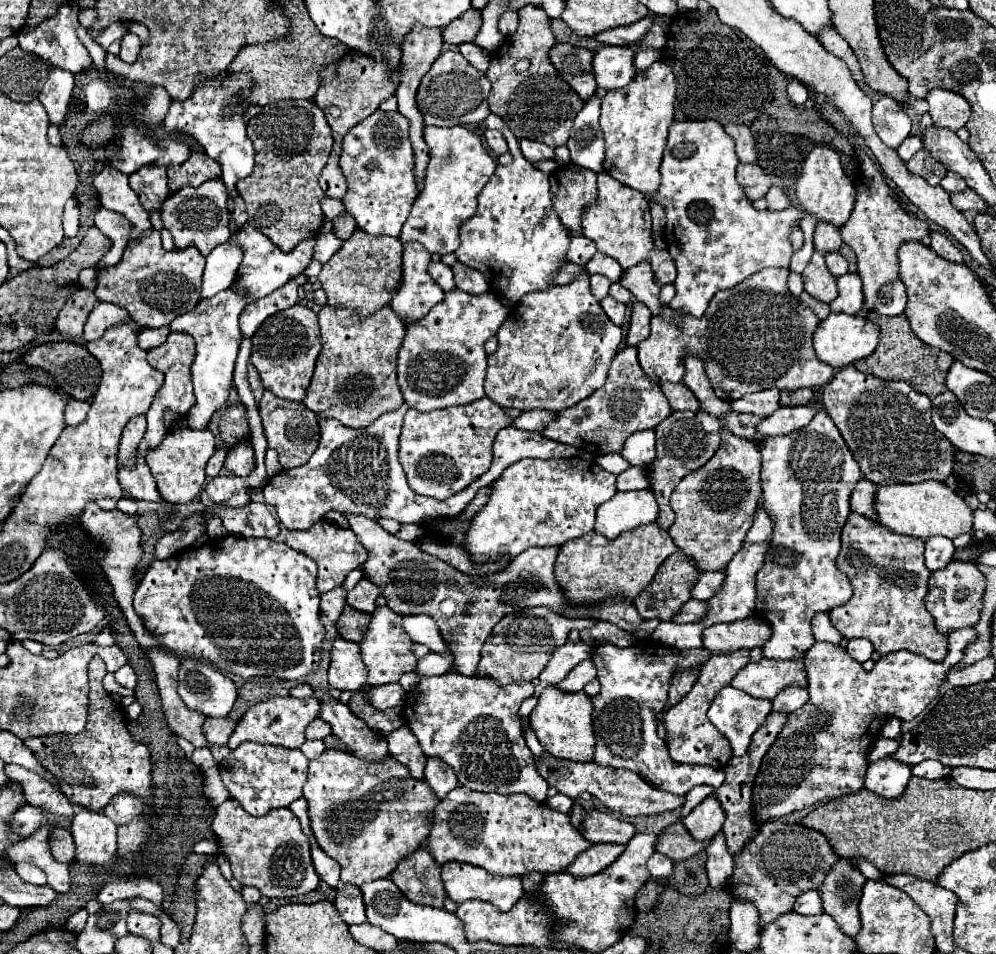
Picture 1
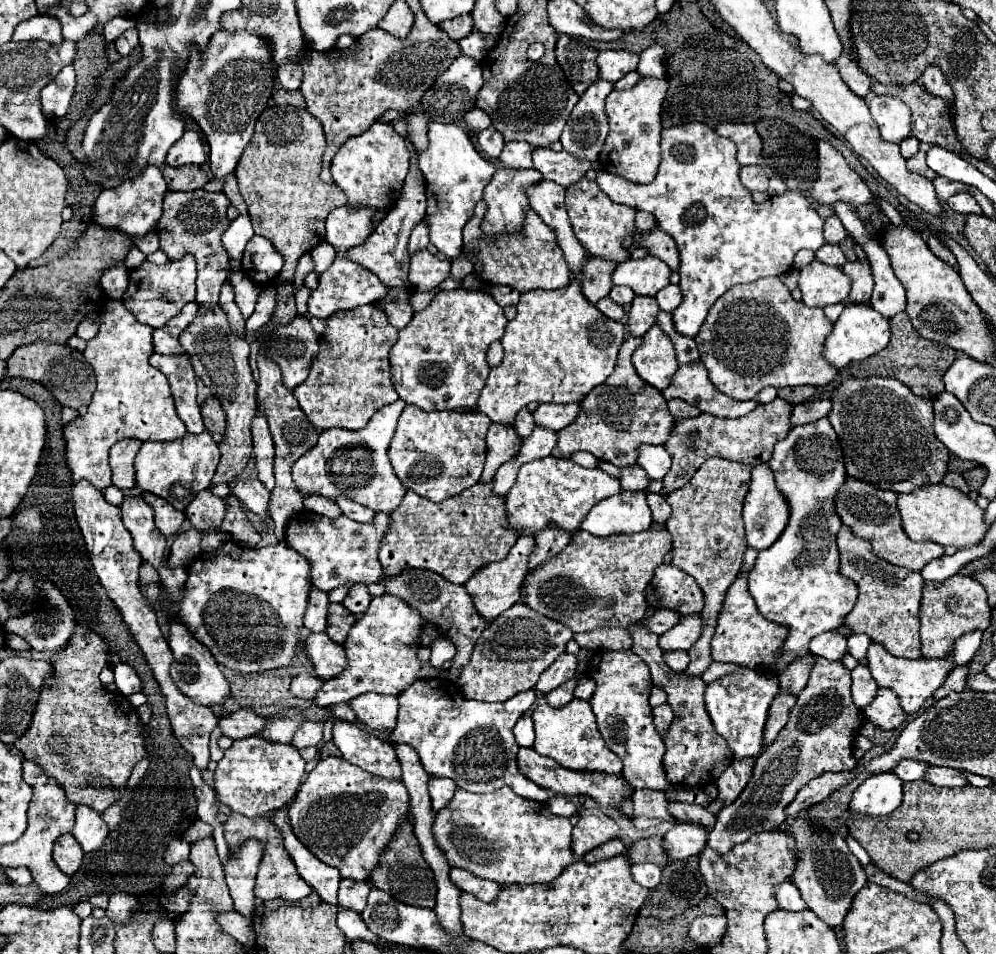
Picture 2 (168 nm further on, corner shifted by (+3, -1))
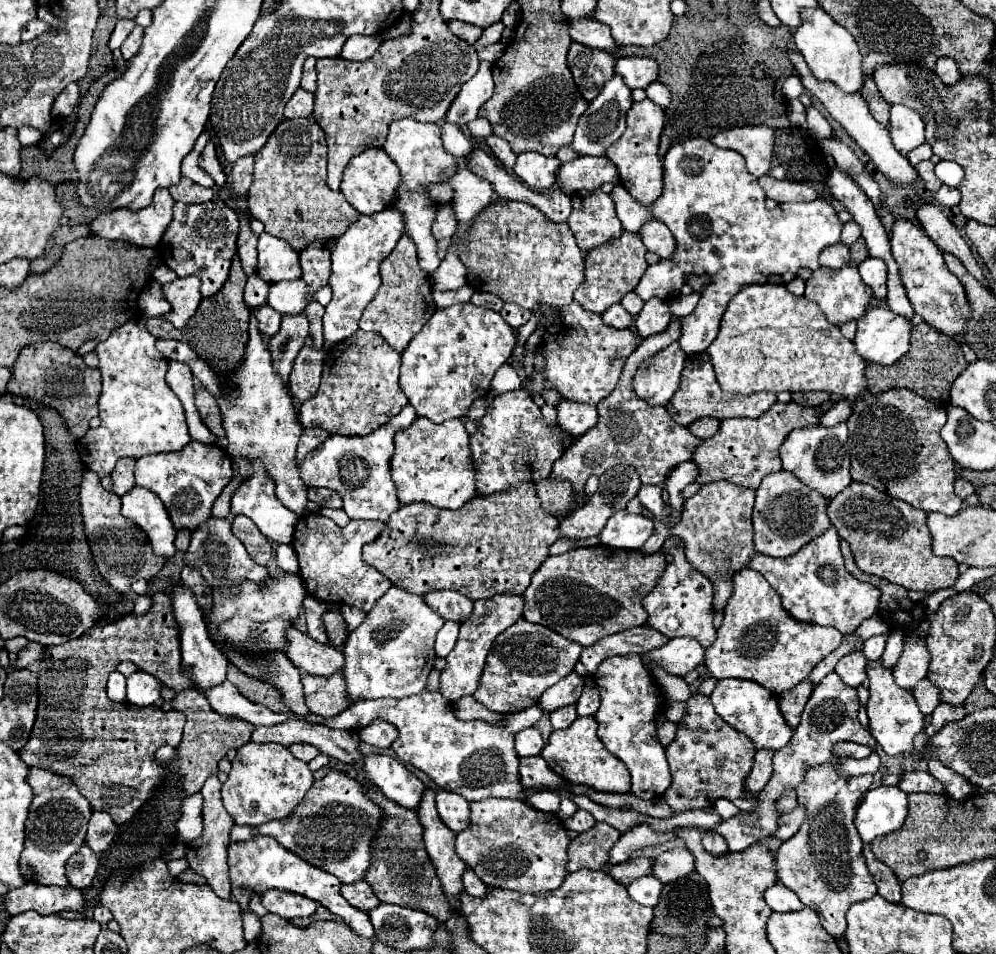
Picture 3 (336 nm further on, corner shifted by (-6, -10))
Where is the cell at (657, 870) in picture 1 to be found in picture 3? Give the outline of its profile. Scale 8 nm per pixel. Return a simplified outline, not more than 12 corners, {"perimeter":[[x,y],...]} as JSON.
{"perimeter":[[652,875],[626,887],[630,899],[646,907],[658,903],[662,883]]}

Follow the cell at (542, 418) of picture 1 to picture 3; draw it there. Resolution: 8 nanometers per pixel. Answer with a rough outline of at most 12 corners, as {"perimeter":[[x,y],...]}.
{"perimeter":[[558,403],[558,423],[574,437],[598,421],[596,405]]}

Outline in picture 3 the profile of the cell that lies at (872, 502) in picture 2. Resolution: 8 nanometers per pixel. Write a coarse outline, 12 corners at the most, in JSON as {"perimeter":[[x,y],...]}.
{"perimeter":[[852,481],[828,503],[858,569],[934,593],[958,579],[926,515]]}

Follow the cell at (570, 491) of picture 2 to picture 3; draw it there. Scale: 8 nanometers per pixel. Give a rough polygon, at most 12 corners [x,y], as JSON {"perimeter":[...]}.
{"perimeter":[[566,481],[536,483],[542,507],[572,513],[576,509],[574,491]]}

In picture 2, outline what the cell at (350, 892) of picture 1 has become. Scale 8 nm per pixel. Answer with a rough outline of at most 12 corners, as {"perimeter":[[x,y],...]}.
{"perimeter":[[343,878],[339,906],[363,912],[371,886]]}

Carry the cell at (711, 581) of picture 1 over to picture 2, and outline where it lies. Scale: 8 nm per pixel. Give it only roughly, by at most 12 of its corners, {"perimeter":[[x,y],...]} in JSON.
{"perimeter":[[661,564],[651,580],[661,608],[701,612],[695,578]]}

